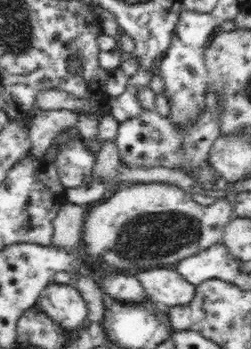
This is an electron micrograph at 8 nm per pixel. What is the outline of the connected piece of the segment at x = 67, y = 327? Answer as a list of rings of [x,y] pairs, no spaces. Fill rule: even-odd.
[[[53,281],[48,284],[40,293],[38,306],[67,333],[83,330],[85,319],[88,318],[88,304],[71,283]]]

